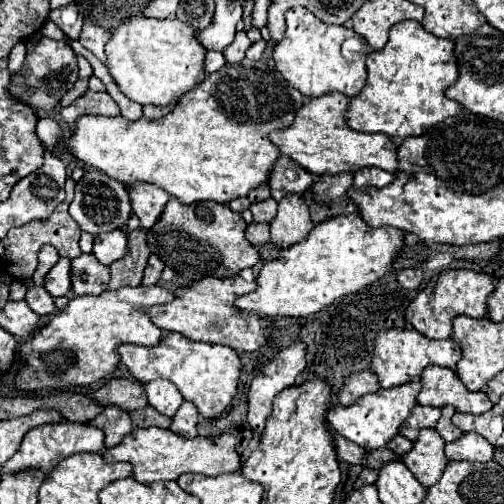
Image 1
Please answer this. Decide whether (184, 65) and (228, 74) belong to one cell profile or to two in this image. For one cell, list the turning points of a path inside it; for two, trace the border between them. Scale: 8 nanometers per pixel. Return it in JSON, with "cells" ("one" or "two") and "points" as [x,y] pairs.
{"cells":"two","points":[[171,107],[182,96],[184,96],[184,94],[187,93],[187,91],[194,89],[201,81],[203,81],[203,79],[206,77],[206,74]]}

